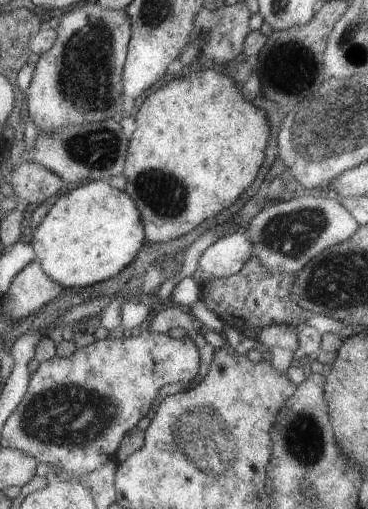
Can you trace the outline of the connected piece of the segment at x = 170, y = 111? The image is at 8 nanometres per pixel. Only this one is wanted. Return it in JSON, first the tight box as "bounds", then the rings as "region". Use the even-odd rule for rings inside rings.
{"bounds":[121,65,270,242],"region":[[[206,65],[200,71],[184,74],[166,82],[164,87],[160,87],[158,91],[148,95],[144,99],[144,103],[140,105],[140,109],[134,114],[136,129],[134,129],[129,139],[126,161],[124,161],[124,169],[122,169],[121,175],[126,177],[124,191],[134,201],[134,205],[140,213],[145,241],[168,242],[188,233],[202,221],[214,217],[222,209],[227,209],[254,182],[258,169],[264,160],[264,150],[268,141],[270,125],[268,125],[266,115],[254,103],[246,102],[244,97],[240,95],[240,91],[241,87],[231,77],[216,73],[214,68]]]}

